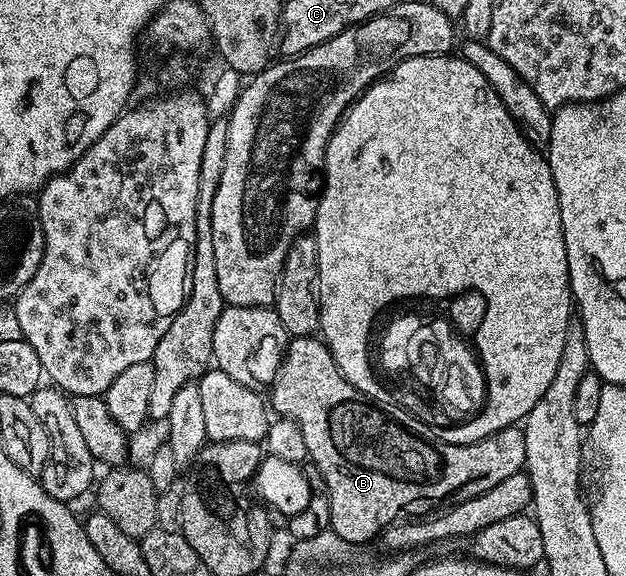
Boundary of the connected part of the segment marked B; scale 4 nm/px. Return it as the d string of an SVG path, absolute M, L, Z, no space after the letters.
M297 336L288 343L287 351L283 354L281 366L275 375L275 381L271 383L269 395L271 395L271 400L269 396L270 407L274 411L276 408L279 411L276 413L280 417L292 420L301 430L301 434L305 434L305 446L307 447L307 455L310 463L315 464L321 474L321 478L325 478L327 497L329 498L329 510L331 511L330 531L337 533L349 546L363 544L366 540L373 539L374 536L376 539L384 528L388 528L390 524L396 523L400 518L406 517L403 516L406 512L415 512L411 514L431 514L436 510L442 510L448 507L449 500L446 500L446 496L452 496L450 499L456 504L465 502L469 498L473 498L477 494L481 494L485 490L497 486L497 482L505 482L505 478L524 471L527 463L527 459L525 458L525 438L523 437L522 427L519 426L502 428L472 444L444 444L442 442L432 442L430 439L427 441L423 436L414 436L409 429L402 428L395 420L390 420L383 413L386 411L380 405L368 400L362 392L359 392L346 380L333 358L333 354L327 349L326 344L323 343L322 339L316 338L315 336Z

